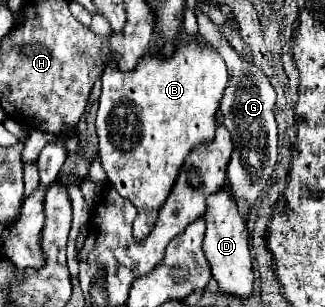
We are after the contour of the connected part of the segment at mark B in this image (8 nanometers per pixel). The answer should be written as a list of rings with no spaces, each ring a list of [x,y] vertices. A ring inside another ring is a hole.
[[[180,35],[180,39],[176,41],[176,53],[170,61],[164,61],[162,57],[142,57],[136,71],[130,73],[118,71],[114,63],[106,67],[102,75],[102,95],[96,117],[100,159],[110,185],[138,209],[138,217],[134,219],[132,231],[136,241],[146,239],[152,231],[158,211],[164,205],[172,185],[176,183],[176,177],[188,153],[196,145],[208,145],[212,141],[216,131],[216,111],[224,95],[226,81],[228,73],[224,59],[216,57],[216,53],[200,39],[192,39],[186,35]]]

